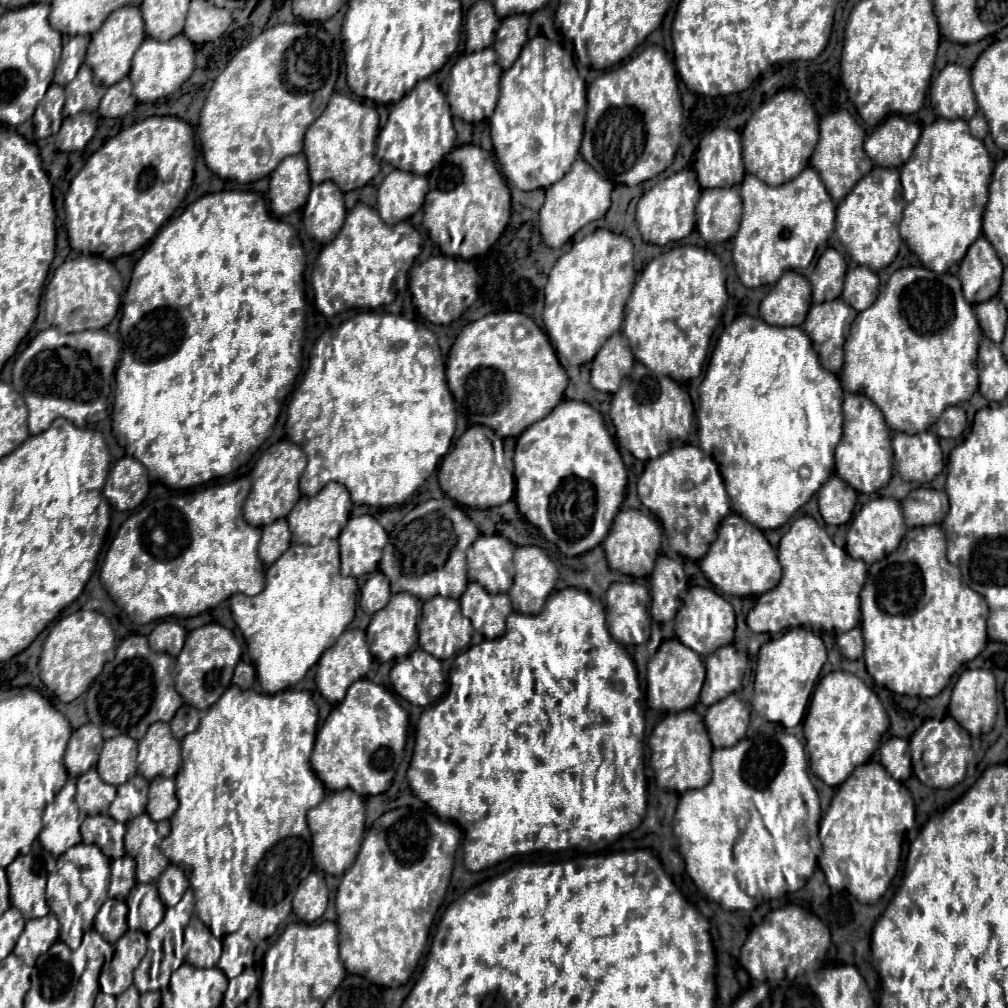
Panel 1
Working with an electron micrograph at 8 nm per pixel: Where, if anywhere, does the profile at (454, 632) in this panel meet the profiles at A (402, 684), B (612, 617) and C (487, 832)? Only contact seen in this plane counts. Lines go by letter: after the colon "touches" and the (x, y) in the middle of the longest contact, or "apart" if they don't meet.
A: touches (434, 656)
B: apart
C: touches (461, 652)

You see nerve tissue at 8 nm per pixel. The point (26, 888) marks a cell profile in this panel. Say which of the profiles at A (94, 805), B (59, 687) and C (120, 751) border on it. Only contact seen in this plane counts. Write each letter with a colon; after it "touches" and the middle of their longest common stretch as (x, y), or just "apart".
A: apart
B: apart
C: apart

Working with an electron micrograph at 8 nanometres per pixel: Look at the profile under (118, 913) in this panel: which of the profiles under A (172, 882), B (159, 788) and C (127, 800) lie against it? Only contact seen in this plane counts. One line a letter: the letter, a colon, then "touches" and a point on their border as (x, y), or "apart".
A: apart
B: apart
C: apart

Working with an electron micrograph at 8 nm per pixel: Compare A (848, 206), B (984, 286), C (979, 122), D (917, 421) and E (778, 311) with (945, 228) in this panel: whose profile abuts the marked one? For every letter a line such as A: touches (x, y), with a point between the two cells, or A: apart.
A: touches (903, 206)
B: touches (968, 247)
C: touches (971, 133)
D: touches (933, 270)
E: apart

